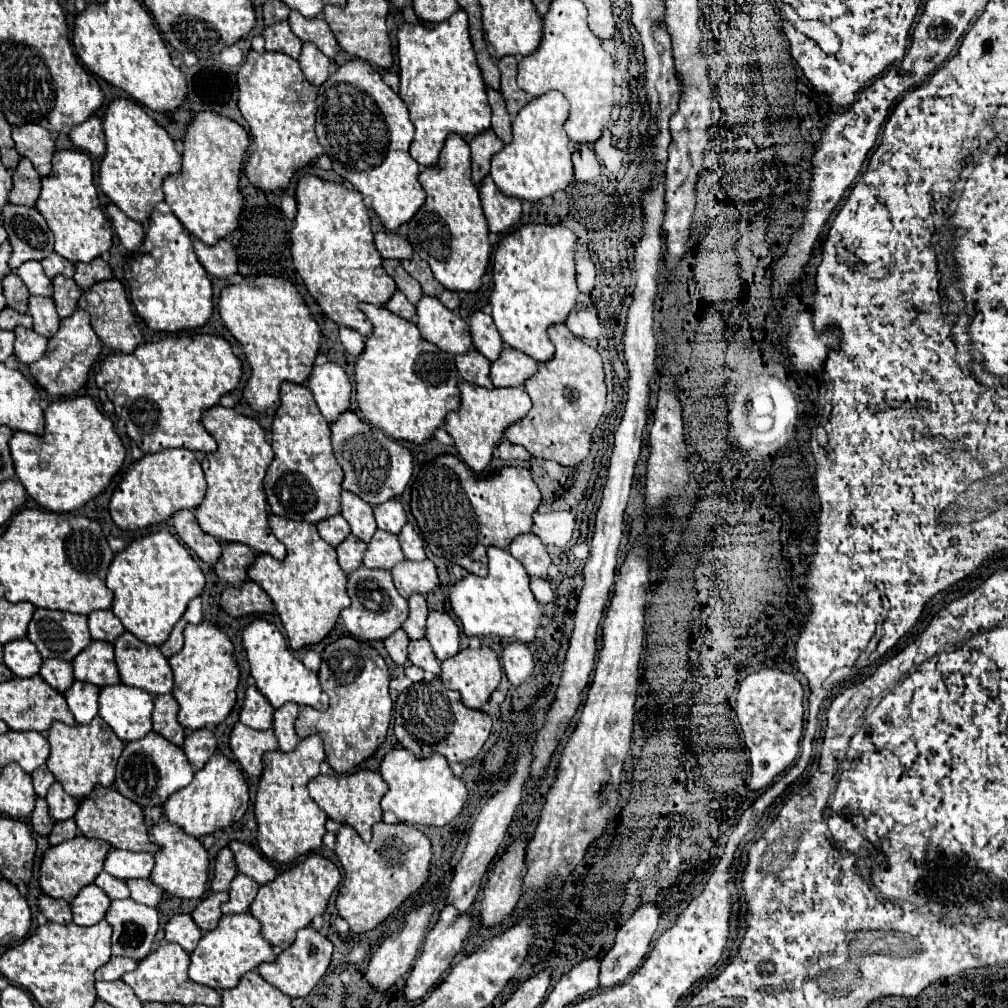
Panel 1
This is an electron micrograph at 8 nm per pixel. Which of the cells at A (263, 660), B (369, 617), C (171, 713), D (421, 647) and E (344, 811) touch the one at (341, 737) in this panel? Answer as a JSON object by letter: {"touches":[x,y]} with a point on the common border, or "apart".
{"A":{"touches":[325,692]},"B":{"touches":[356,638]},"C":"apart","D":"apart","E":{"touches":[348,772]}}

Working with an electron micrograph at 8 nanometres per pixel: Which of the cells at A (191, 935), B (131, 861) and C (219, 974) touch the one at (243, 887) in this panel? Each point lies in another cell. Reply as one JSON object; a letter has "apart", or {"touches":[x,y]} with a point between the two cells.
{"A":"apart","B":"apart","C":{"touches":[235,913]}}

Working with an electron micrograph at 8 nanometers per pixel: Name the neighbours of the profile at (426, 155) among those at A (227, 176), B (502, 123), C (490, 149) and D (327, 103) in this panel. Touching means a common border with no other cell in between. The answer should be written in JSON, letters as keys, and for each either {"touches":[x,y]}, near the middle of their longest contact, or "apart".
{"A":"apart","B":{"touches":[489,106]},"C":{"touches":[479,133]},"D":{"touches":[414,131]}}

